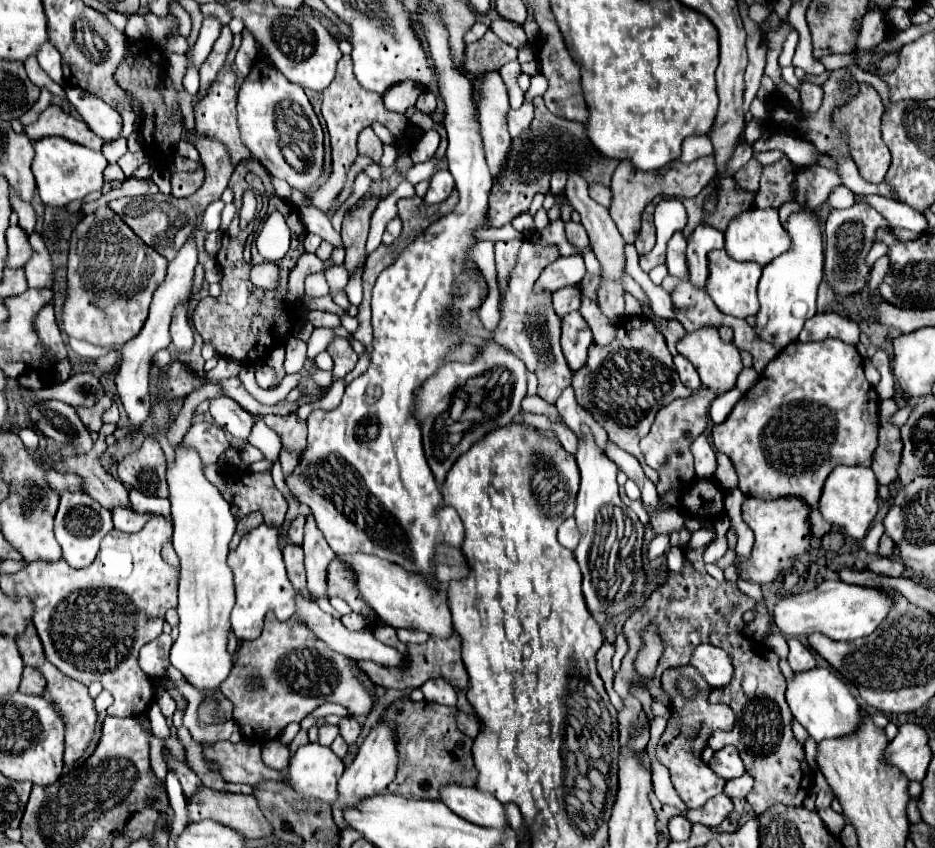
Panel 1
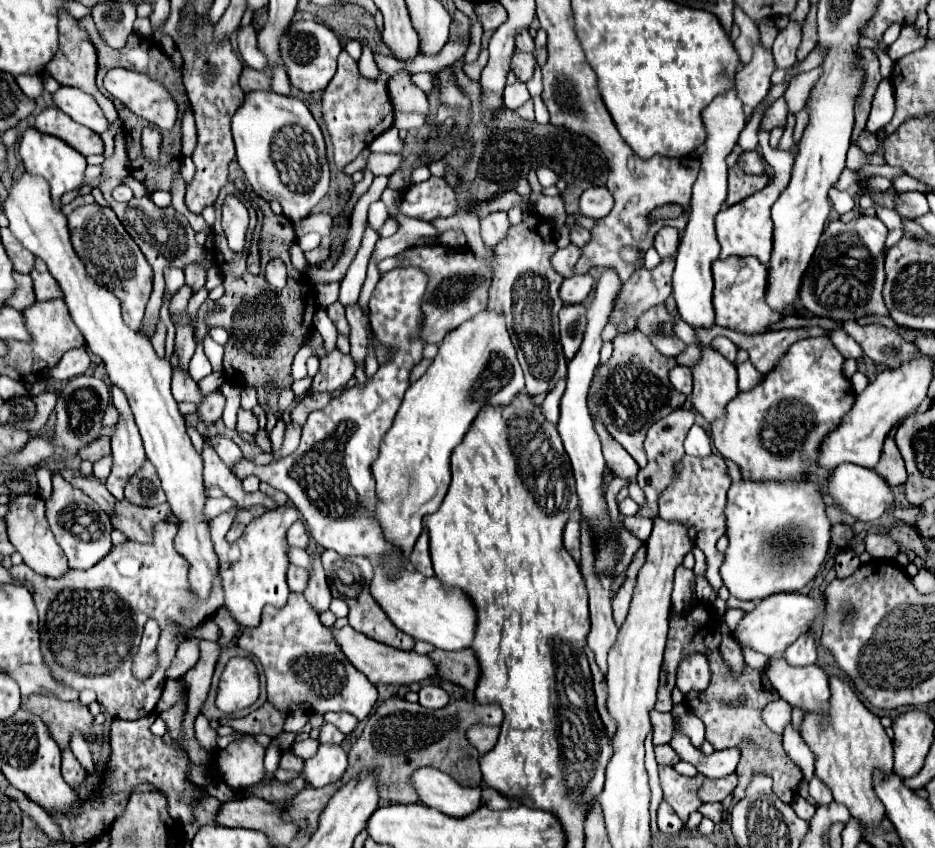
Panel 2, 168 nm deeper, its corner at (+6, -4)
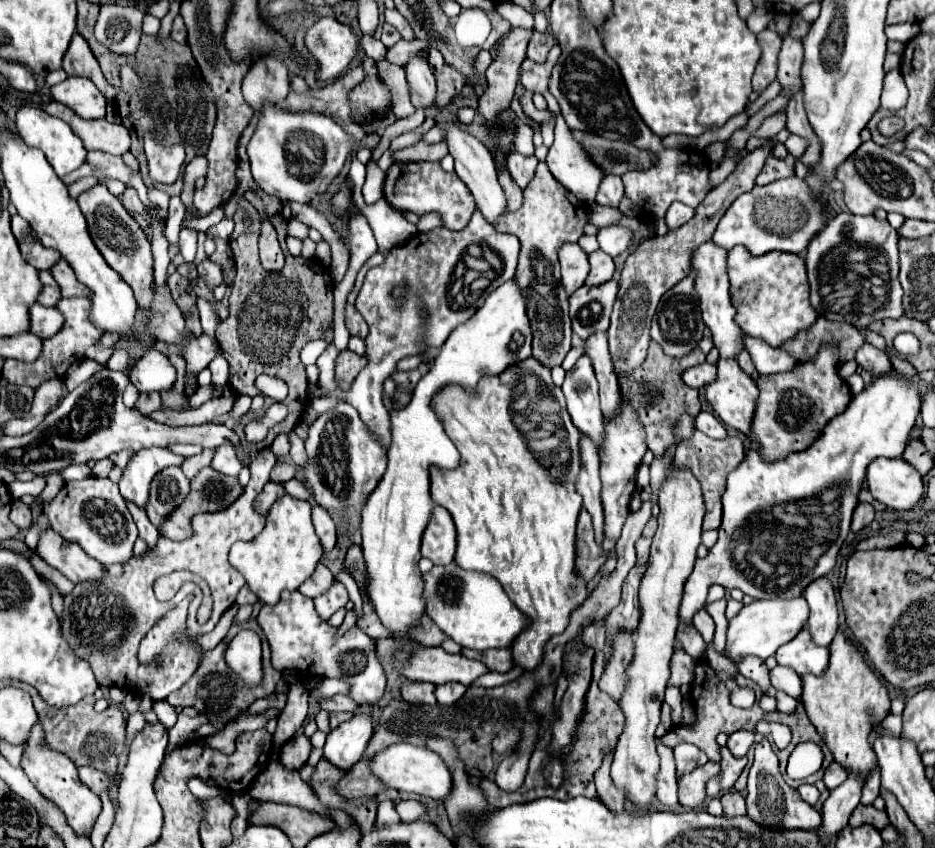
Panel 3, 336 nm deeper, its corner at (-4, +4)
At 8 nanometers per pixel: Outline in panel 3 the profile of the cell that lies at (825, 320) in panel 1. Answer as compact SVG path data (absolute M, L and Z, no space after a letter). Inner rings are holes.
M864 344L858 354L856 354L856 362L862 370L870 372L872 378L878 378L878 376L888 376L894 372L888 356L884 352L880 352L878 348L874 348L872 344Z

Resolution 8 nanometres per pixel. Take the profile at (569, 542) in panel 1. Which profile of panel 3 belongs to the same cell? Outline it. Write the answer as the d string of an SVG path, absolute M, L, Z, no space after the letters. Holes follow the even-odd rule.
M582 508L578 516L578 526L576 526L576 572L582 576L586 582L590 582L604 560L598 560L602 556L602 548L594 540L594 530L592 530L592 520L590 514Z

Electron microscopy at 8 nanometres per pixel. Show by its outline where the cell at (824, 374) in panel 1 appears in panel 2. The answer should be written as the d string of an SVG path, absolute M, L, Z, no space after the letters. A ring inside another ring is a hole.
M828 336L806 338L792 344L792 348L780 358L776 368L772 368L772 372L768 372L756 388L748 392L740 392L736 398L732 398L726 406L726 414L710 424L712 426L710 438L718 454L738 464L742 472L742 480L794 482L798 478L806 478L814 474L816 484L822 490L828 478L828 470L818 464L820 446L824 438L840 426L842 418L848 414L852 402L856 400L854 388L850 380L844 376L842 366L844 366L844 356L834 348Z

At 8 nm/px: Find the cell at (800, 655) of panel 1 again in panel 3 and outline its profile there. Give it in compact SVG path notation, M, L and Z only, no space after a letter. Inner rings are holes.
M822 576L806 586L804 598L810 608L808 626L812 632L812 640L818 646L828 646L838 630L838 610L836 610L836 594L832 580Z

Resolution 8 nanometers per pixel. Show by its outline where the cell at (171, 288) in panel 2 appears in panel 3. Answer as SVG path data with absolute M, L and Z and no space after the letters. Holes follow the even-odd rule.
M182 228L180 232L180 252L188 264L192 264L194 254L196 254L196 230L192 228Z

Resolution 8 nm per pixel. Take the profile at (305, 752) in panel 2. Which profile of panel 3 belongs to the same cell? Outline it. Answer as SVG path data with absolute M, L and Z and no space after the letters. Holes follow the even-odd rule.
M296 734L280 748L280 764L286 770L300 770L306 764L310 750L310 740L304 734Z

